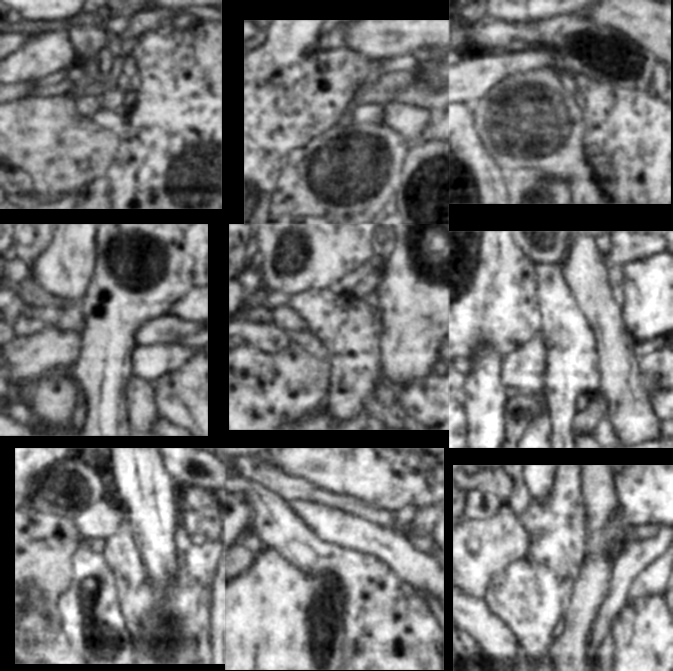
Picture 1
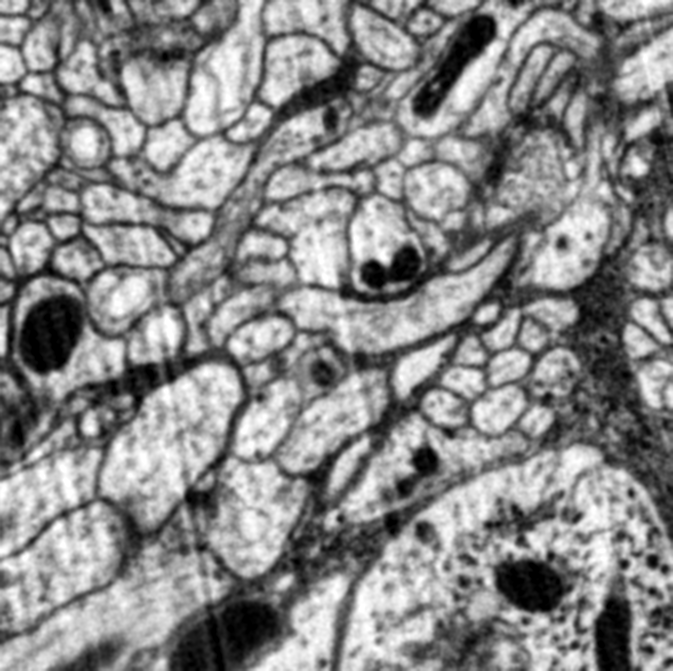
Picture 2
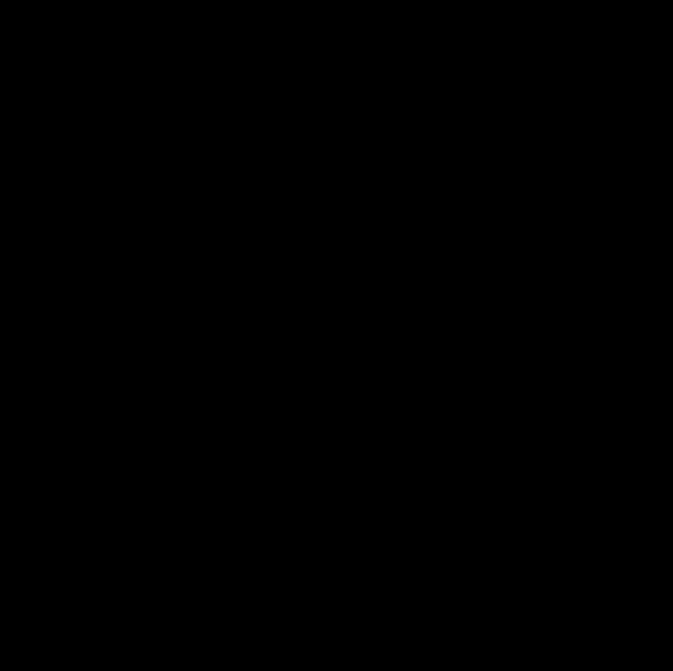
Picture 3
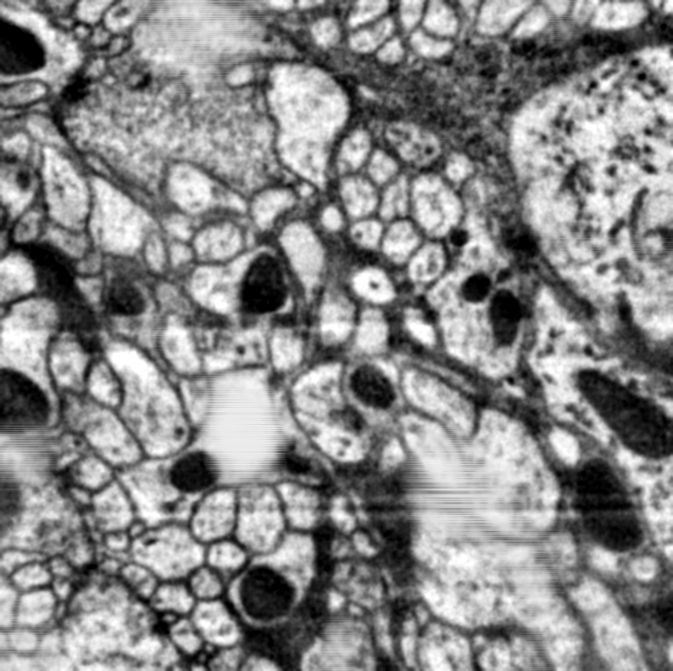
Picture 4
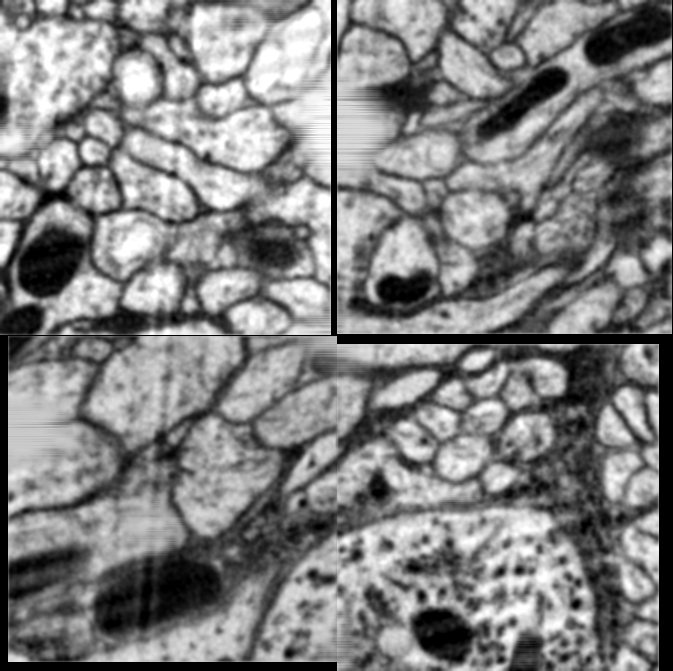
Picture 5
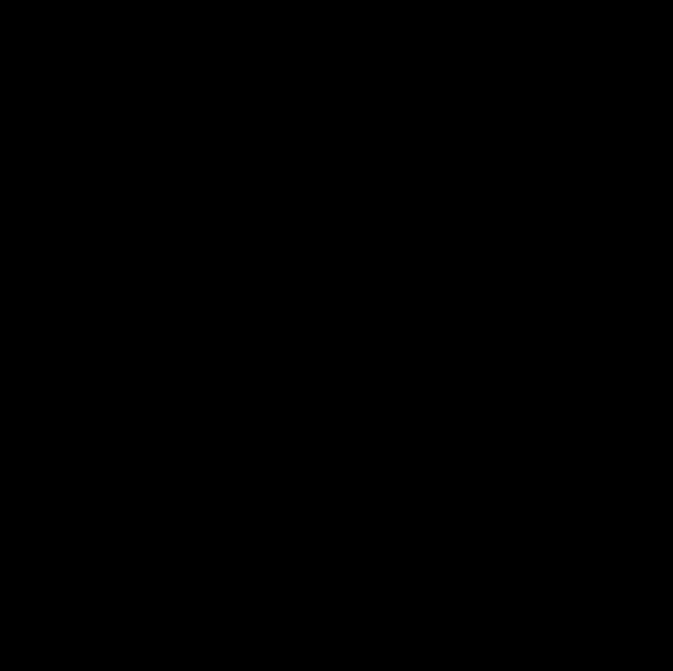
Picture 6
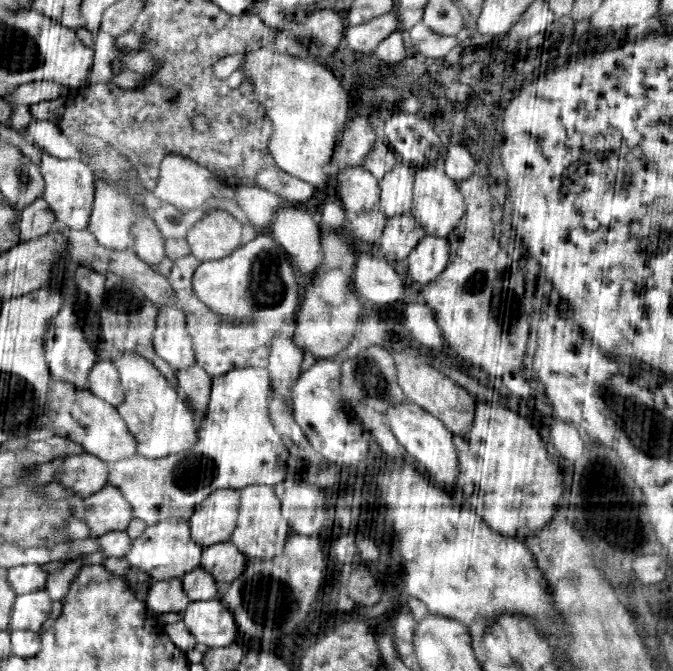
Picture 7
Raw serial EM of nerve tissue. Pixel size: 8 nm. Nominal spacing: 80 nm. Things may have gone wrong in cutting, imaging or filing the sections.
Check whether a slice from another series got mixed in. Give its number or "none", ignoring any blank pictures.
1

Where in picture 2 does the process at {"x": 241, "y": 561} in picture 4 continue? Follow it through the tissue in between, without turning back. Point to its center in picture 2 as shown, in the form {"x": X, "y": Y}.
{"x": 77, "y": 260}

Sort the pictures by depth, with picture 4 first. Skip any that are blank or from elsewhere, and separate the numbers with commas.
4, 7, 2, 5

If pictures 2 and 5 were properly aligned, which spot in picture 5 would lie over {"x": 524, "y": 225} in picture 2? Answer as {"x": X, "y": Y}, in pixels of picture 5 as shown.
{"x": 545, "y": 276}

